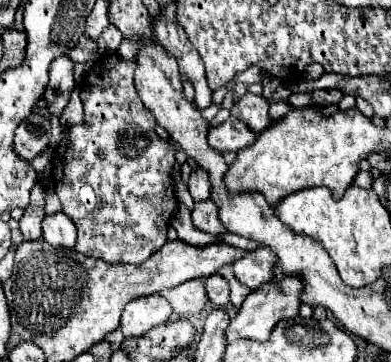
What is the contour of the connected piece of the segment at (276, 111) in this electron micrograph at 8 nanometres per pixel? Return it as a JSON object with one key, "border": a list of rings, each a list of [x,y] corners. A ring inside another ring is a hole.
{"border":[[[287,100],[273,101],[269,107],[269,114],[273,122],[275,122],[278,117],[285,116],[291,110],[293,110],[293,107],[287,105]]]}

